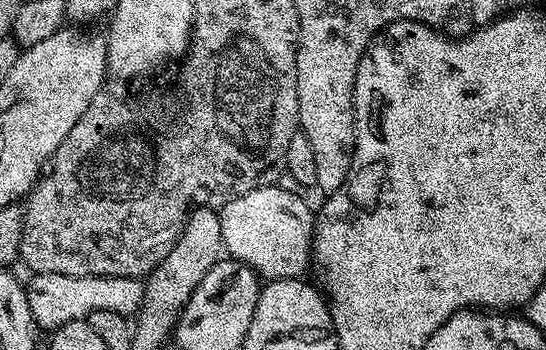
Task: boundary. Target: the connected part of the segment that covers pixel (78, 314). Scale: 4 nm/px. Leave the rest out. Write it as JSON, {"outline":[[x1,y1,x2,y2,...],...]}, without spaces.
{"outline":[[36,272,25,292,38,328,42,332,58,331,63,325,88,320,93,311,110,311,133,317,145,302,145,283,141,279,124,279,114,275,64,275]]}

